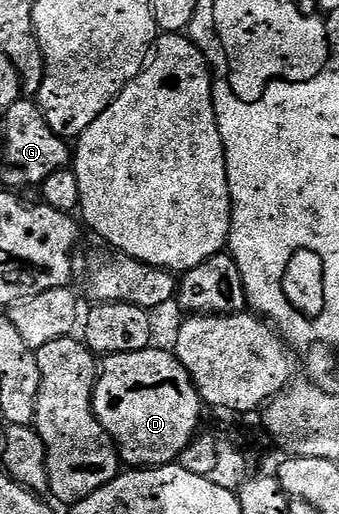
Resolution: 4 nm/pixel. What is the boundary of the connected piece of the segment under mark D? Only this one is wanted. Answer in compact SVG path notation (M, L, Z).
M150 345L141 351L106 355L100 360L97 384L93 390L93 412L117 444L122 464L130 468L162 467L164 463L178 462L180 455L198 434L201 407L203 400L193 379L172 350L160 351L157 345Z

